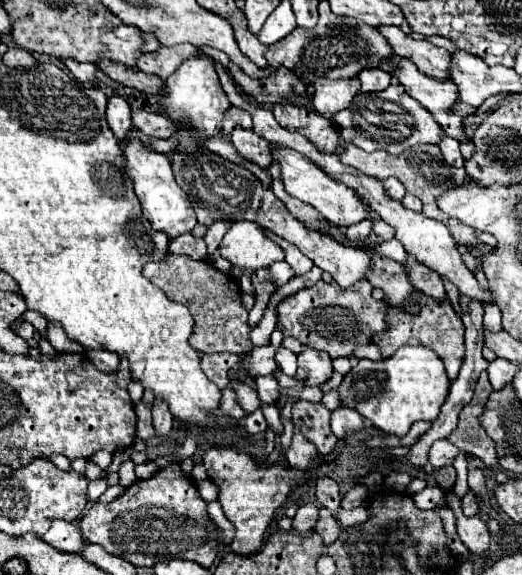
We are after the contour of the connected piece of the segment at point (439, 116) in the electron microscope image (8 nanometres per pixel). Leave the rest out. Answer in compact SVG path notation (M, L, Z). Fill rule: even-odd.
M393 56L391 60L385 60L383 62L383 70L389 72L391 76L397 76L399 78L399 82L405 86L407 94L413 96L423 108L427 108L433 114L433 118L445 130L447 136L451 136L451 138L455 138L459 142L467 142L469 140L469 136L463 132L463 118L453 112L453 106L457 104L457 86L455 86L455 82L439 82L439 80L433 80L433 78L421 74L411 60L399 58L399 56ZM393 64L397 64L397 66L393 66Z

